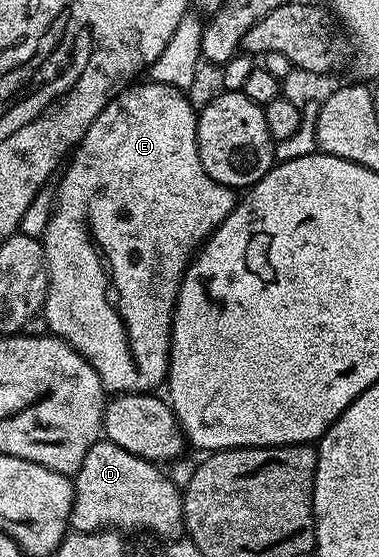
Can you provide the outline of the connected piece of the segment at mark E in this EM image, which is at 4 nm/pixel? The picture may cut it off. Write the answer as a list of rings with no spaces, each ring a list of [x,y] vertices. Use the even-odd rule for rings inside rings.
[[[153,81],[135,82],[133,85],[118,92],[112,101],[106,103],[106,108],[98,114],[96,121],[88,125],[84,137],[74,148],[65,164],[64,172],[58,195],[54,199],[54,211],[50,215],[50,223],[46,226],[46,232],[41,235],[40,242],[46,254],[46,274],[50,276],[50,287],[46,290],[46,306],[44,308],[45,317],[49,323],[49,330],[54,333],[60,332],[61,338],[65,339],[71,347],[80,351],[96,369],[96,373],[102,379],[102,385],[110,393],[121,393],[124,395],[136,395],[139,393],[150,393],[155,390],[157,383],[161,384],[165,380],[170,370],[170,330],[174,320],[174,306],[180,293],[180,285],[187,267],[190,266],[191,259],[194,258],[199,247],[206,242],[206,238],[221,225],[232,213],[236,202],[236,195],[231,188],[220,185],[208,173],[204,173],[204,165],[200,165],[200,153],[198,152],[198,111],[188,100],[183,92],[177,87],[169,87],[163,83]],[[90,235],[94,238],[96,246],[102,250],[102,255],[106,258],[106,263],[110,266],[110,279],[114,282],[114,299],[118,302],[118,315],[122,318],[122,323],[126,326],[126,343],[130,346],[130,359],[126,359],[126,351],[122,347],[108,348],[94,347],[98,335],[90,331]]]

